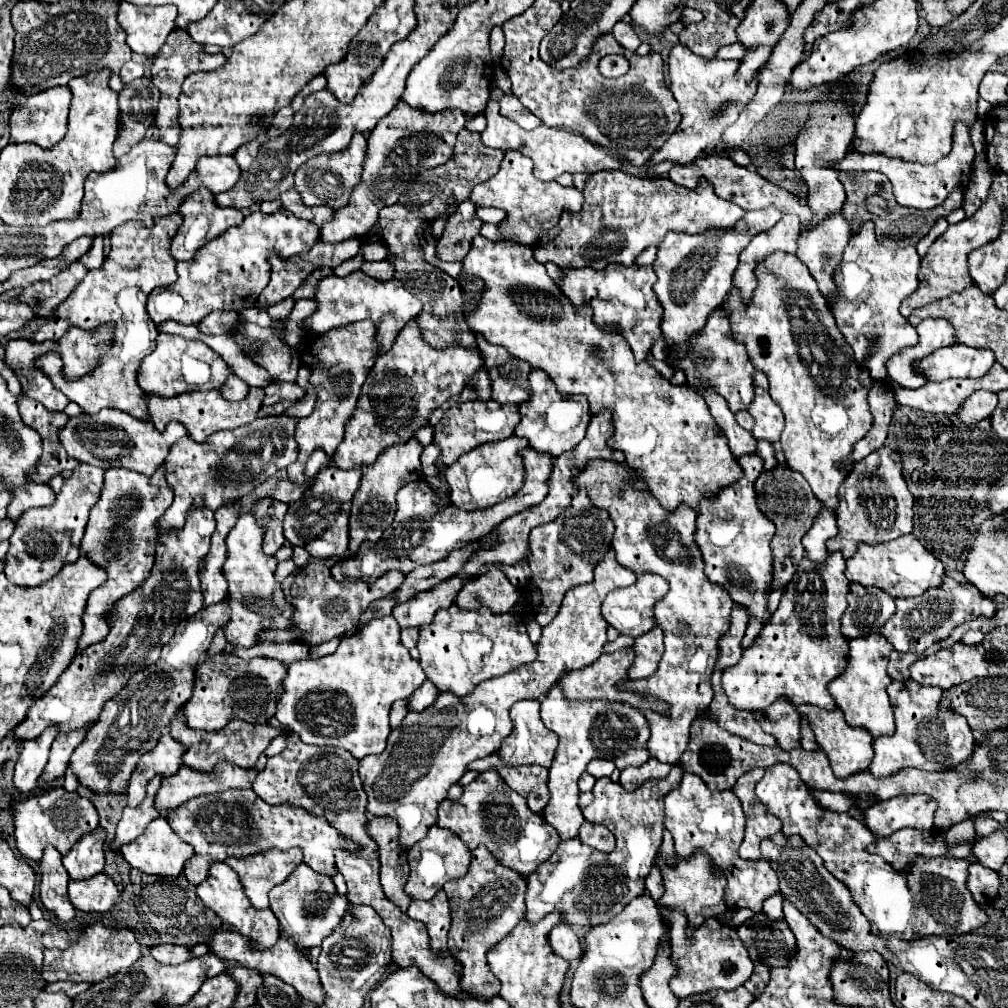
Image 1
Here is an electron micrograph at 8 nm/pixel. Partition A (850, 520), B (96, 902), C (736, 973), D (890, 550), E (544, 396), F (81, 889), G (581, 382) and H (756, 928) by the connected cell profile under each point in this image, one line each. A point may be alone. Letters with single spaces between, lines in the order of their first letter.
A
B F
C
D
E
G
H

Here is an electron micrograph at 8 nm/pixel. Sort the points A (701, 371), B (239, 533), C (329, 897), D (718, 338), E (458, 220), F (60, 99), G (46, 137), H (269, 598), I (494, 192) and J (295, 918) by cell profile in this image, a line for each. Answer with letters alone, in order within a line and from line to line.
A D
B H
C J
E
F G
I

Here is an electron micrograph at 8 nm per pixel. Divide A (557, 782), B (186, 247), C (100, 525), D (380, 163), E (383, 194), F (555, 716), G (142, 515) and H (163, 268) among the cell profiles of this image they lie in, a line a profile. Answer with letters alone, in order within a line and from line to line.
A F
B
C G
D E
H

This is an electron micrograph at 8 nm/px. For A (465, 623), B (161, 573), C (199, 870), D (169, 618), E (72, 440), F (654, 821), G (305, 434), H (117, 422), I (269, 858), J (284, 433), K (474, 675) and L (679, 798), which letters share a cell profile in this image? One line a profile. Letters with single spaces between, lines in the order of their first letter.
A K
B D
C
E H
F
G
I
J
L

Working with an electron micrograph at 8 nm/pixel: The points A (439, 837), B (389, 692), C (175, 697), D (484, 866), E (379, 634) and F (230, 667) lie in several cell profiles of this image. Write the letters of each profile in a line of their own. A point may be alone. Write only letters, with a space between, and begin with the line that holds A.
A
B E
C
D
F

